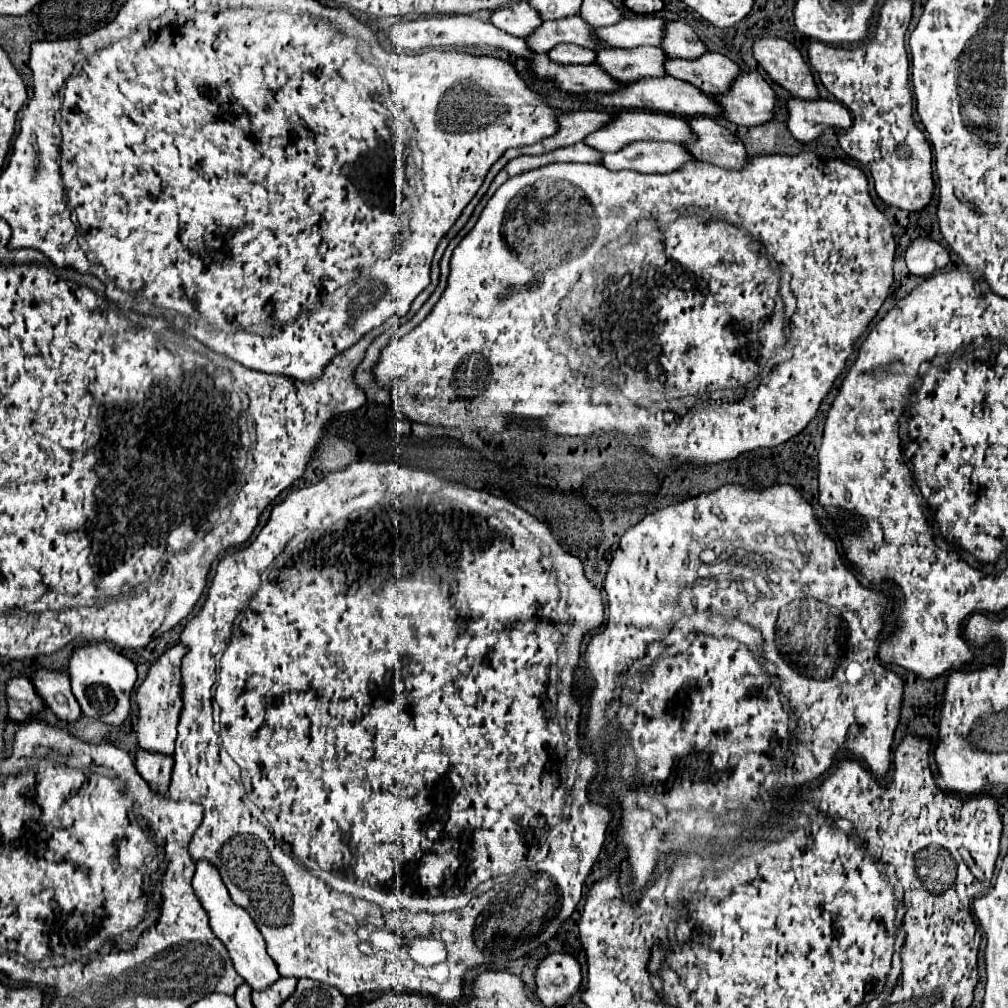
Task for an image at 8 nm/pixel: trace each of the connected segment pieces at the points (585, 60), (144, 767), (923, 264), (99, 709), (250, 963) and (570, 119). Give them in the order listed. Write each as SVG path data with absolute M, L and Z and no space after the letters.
M559 44L547 52L549 58L557 64L591 64L595 62L597 52L591 48L575 46L575 44Z
M137 752L137 770L139 774L149 782L149 786L157 794L167 794L171 784L171 772L173 772L173 756L153 754L153 752Z
M917 238L905 252L907 268L913 276L931 276L937 270L945 268L949 262L949 252L927 238Z
M89 644L87 648L79 648L71 656L71 660L69 660L69 678L71 678L73 694L79 700L85 716L99 718L101 722L111 724L111 726L123 726L125 722L131 720L131 712L133 712L131 694L133 694L133 688L135 688L135 682L137 682L137 670L135 670L135 664L129 658L111 650L107 644Z
M207 860L195 862L193 888L195 888L195 894L201 902L201 906L209 914L209 924L211 924L215 936L219 936L219 940L227 946L229 956L231 956L233 966L239 972L239 976L243 976L243 980L247 980L247 984L251 984L255 990L265 990L271 984L275 984L281 976L275 968L275 962L267 956L267 944L263 942L261 930L251 920L251 916L247 916L247 912L243 912L243 908L239 908L237 904L231 904L229 892L219 876L219 870L211 862L207 862Z
M575 110L575 112L565 112L561 116L561 130L547 138L547 140L541 140L539 144L533 144L533 146L527 146L527 148L511 148L507 150L491 168L491 172L487 174L487 180L483 182L483 188L479 188L479 192L475 194L475 202L481 200L481 196L487 192L491 180L495 178L495 174L513 158L517 156L523 156L523 154L547 154L547 152L553 152L555 148L565 148L565 146L571 146L571 144L577 144L577 142L583 142L587 138L587 134L595 132L597 128L603 128L603 124L615 120L615 114L613 112L601 112L601 110Z

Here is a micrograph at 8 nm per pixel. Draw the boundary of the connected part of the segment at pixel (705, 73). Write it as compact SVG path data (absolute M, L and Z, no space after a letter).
M707 52L697 60L683 60L683 58L667 60L669 76L687 80L691 84L699 84L699 88L713 94L729 92L731 84L739 78L741 72L743 70L737 62L717 52Z

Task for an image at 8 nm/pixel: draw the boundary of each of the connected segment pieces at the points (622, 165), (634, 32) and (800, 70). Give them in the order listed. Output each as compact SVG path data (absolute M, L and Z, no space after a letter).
M639 142L629 144L623 152L603 154L603 166L611 170L635 170L643 174L671 174L693 162L693 154L681 144Z
M635 16L625 18L619 24L599 28L597 36L611 48L635 48L635 46L659 46L665 38L667 24L671 20L659 16Z
M767 36L753 44L755 60L767 70L773 82L787 88L803 100L819 100L819 90L813 72L799 48L789 40Z

